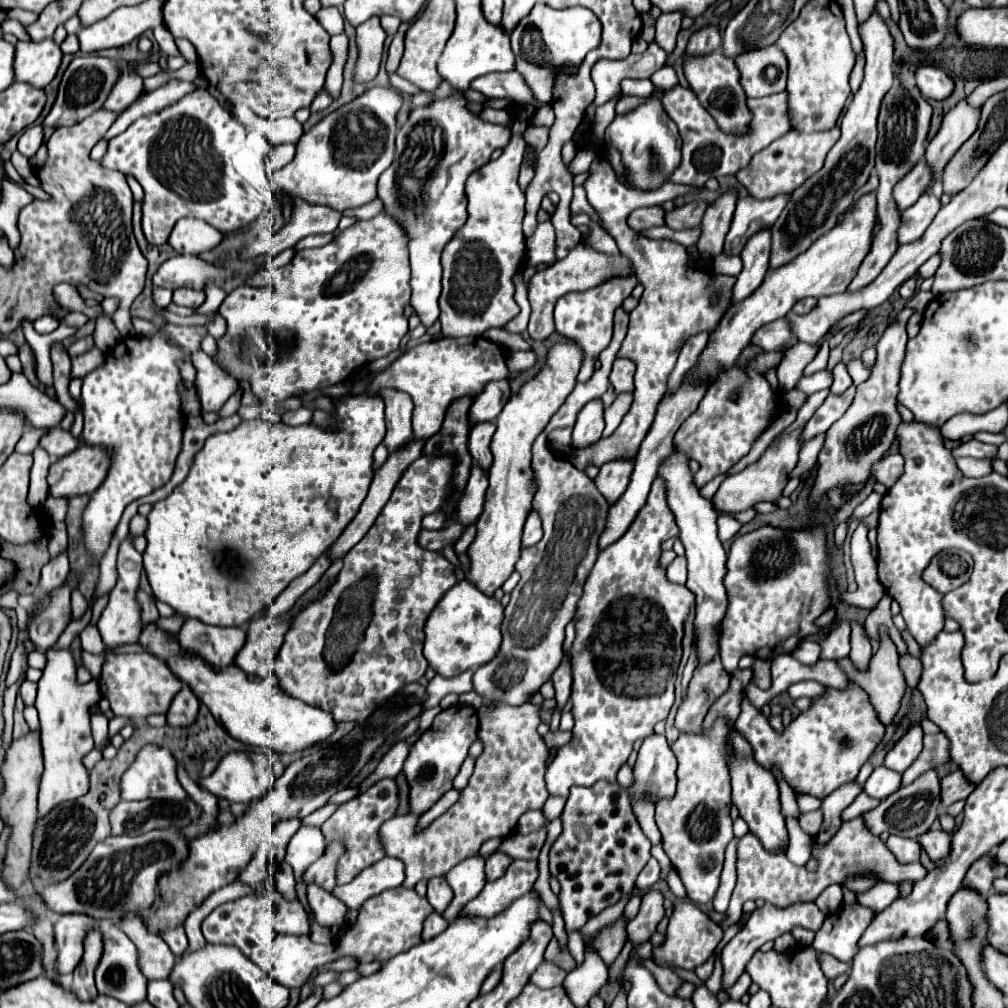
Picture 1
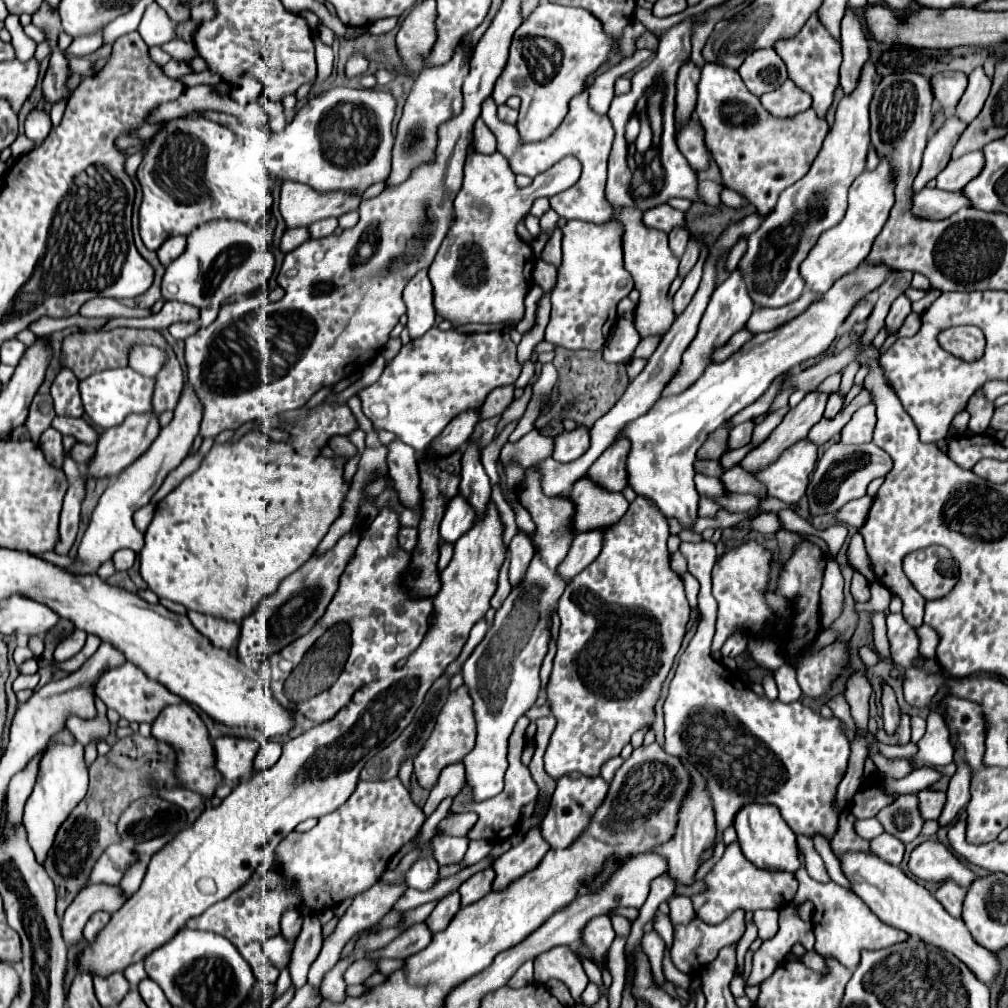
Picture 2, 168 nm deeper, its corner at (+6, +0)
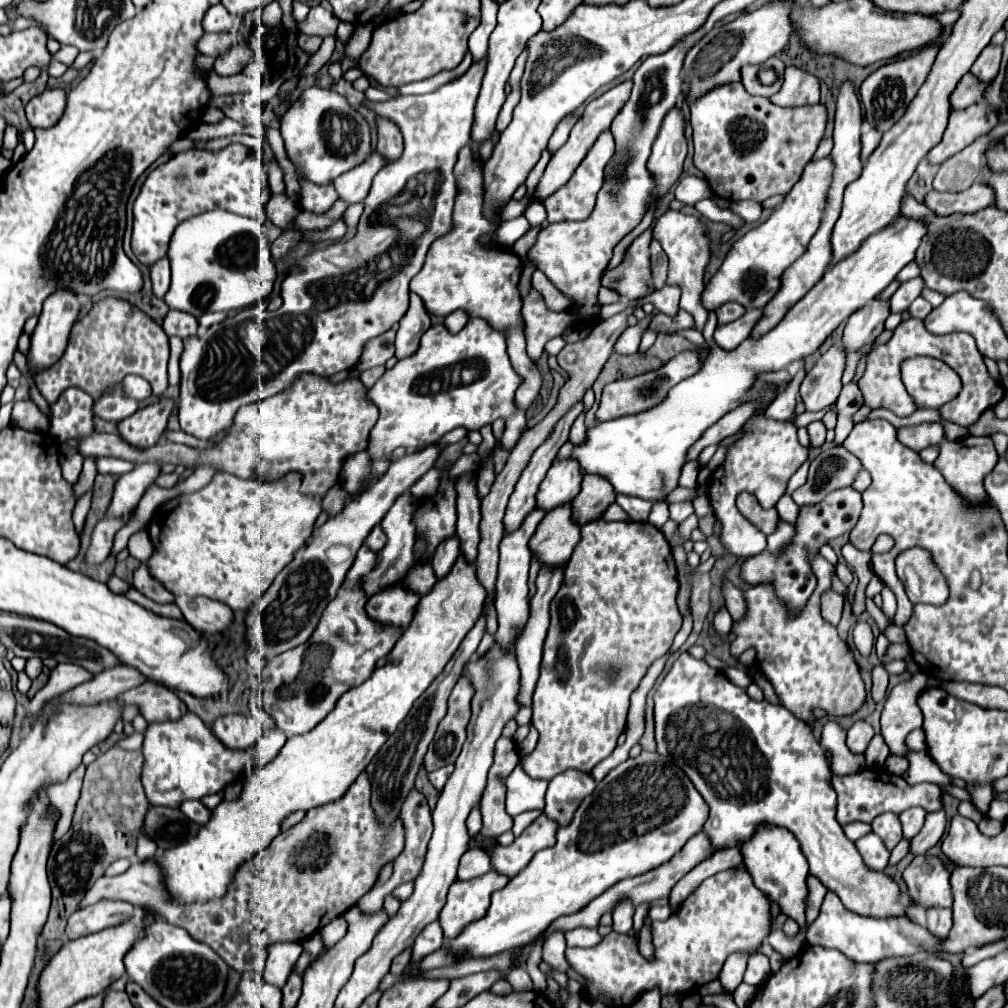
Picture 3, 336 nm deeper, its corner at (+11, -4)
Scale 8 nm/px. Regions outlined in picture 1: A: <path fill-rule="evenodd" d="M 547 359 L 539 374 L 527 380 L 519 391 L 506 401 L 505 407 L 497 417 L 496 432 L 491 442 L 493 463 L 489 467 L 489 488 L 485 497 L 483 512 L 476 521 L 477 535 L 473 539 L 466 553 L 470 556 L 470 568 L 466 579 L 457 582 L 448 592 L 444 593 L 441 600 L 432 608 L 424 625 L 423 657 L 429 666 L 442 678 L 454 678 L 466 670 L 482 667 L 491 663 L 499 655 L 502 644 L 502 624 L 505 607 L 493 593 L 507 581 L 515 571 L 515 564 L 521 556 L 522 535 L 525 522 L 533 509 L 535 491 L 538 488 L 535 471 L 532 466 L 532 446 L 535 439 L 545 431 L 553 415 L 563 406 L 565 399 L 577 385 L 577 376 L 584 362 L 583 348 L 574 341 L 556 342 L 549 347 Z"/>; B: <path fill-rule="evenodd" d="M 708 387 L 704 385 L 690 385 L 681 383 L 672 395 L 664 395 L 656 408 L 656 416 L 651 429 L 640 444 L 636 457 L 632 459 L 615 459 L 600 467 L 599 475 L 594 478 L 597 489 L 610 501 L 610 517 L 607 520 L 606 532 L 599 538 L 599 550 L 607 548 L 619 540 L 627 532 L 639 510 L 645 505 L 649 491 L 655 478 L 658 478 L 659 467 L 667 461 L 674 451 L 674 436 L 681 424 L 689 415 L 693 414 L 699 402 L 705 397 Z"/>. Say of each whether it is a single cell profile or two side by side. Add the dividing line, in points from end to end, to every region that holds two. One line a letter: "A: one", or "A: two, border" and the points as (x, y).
A: two, border (466, 579), (471, 580), (484, 592), (492, 595)
B: two, border (635, 457), (627, 487), (612, 505)

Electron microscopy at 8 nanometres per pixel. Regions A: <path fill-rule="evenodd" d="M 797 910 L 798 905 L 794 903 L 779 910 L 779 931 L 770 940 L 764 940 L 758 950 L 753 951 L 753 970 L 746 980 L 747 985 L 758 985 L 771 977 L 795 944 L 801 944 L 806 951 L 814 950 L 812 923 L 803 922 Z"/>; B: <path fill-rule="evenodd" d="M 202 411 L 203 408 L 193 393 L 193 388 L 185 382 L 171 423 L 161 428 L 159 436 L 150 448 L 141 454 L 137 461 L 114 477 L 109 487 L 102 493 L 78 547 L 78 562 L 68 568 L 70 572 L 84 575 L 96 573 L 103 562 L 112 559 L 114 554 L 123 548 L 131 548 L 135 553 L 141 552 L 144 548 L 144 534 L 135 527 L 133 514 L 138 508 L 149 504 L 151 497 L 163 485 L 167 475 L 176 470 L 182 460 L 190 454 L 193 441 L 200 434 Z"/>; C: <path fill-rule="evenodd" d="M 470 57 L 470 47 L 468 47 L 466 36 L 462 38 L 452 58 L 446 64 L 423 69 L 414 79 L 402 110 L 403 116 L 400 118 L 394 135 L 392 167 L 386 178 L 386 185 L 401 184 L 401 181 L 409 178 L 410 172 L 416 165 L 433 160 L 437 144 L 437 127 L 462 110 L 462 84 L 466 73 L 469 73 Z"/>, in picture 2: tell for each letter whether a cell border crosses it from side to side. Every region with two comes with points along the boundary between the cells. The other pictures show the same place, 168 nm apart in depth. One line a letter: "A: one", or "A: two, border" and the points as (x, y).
A: one
B: one
C: one

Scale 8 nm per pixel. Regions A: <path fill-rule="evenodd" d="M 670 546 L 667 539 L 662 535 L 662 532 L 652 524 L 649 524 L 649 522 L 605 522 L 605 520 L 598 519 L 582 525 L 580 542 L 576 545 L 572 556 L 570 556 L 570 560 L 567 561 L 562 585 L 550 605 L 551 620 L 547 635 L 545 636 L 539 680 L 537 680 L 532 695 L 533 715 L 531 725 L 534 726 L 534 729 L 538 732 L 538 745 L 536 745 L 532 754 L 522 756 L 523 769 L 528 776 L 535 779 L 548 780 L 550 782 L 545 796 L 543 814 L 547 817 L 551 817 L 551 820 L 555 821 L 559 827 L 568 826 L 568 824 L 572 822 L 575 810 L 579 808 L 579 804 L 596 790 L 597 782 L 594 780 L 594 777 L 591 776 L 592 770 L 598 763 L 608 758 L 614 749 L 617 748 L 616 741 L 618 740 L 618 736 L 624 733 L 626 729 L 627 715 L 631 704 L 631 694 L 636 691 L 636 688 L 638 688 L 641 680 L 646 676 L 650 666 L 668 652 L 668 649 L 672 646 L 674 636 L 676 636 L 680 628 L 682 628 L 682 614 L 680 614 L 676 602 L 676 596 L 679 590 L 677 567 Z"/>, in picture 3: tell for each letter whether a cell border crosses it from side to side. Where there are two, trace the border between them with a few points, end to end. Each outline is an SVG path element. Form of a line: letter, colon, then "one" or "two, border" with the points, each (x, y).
A: two, border (590, 773), (570, 768), (557, 773), (549, 781)

